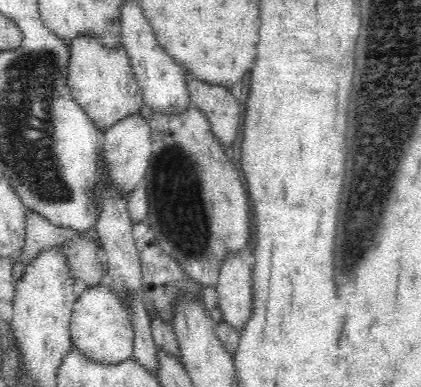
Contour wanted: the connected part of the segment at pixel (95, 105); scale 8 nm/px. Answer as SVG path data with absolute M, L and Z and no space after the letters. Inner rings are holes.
M80 35L70 46L67 77L72 99L96 125L100 135L116 126L120 119L140 114L143 98L123 46L118 51L104 50L100 43L96 43L96 39Z

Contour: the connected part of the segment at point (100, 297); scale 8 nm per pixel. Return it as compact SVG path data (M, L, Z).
M102 284L78 290L77 302L72 308L70 332L73 346L84 358L104 366L114 366L133 358L134 331L128 311L124 310L112 290Z

